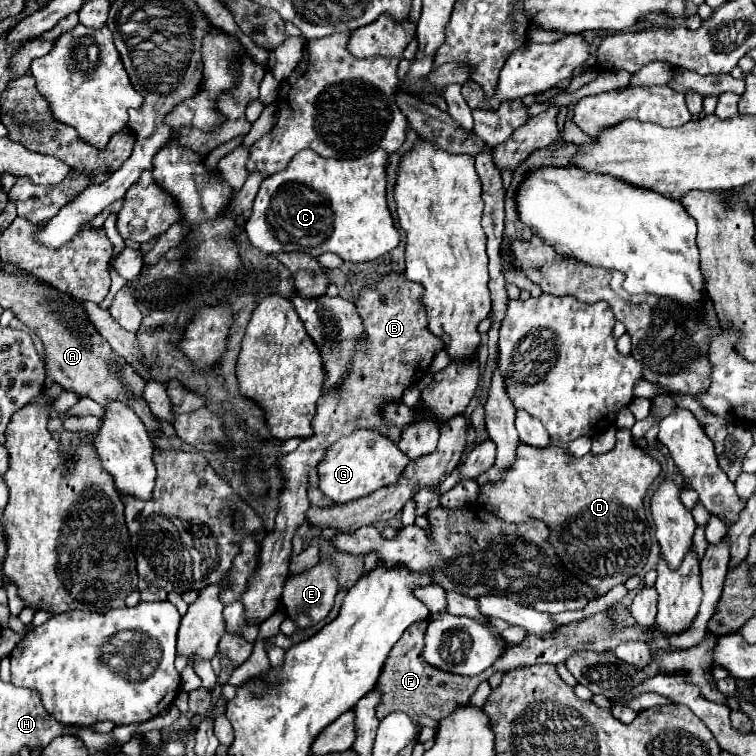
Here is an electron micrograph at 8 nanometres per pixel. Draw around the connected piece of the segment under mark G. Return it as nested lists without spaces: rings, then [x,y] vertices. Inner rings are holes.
[[[357,430],[345,438],[339,438],[335,444],[327,448],[325,458],[317,466],[319,488],[335,504],[345,504],[397,482],[407,464],[409,458],[401,454],[395,442],[391,442],[389,438],[385,438],[375,430]]]

